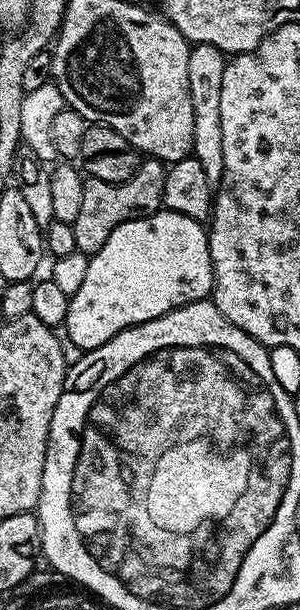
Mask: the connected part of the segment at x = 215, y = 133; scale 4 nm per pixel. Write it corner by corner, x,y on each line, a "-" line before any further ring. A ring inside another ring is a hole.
196,43
187,56
187,84
191,88
191,112
195,112
195,136
192,157
199,160
207,180
220,183
223,176
223,123
219,120
219,103
223,93
226,55
211,44

